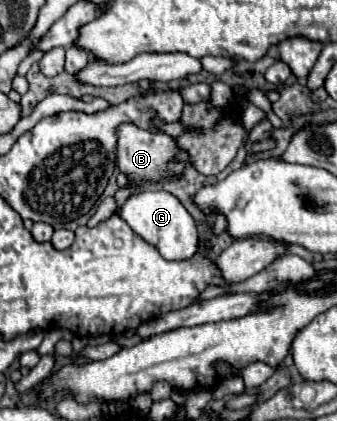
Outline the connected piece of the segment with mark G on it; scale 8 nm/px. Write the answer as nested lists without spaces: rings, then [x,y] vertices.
[[[148,190],[130,196],[126,204],[120,208],[120,216],[138,236],[142,236],[146,242],[152,242],[166,260],[186,260],[198,248],[198,228],[194,218],[180,204],[180,200],[166,190],[158,190],[158,192]]]

